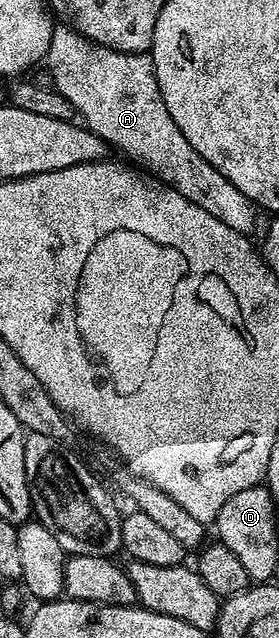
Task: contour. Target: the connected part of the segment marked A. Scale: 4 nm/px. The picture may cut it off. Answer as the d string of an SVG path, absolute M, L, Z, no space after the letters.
M55 25L51 28L46 67L55 90L69 101L72 112L80 115L78 118L86 127L104 139L108 148L124 151L140 163L140 168L148 167L143 169L181 193L181 197L193 201L193 205L201 205L205 213L217 217L229 229L237 229L237 233L246 236L252 234L257 214L255 204L185 141L185 133L177 129L177 121L165 109L150 54L100 47L74 27Z

